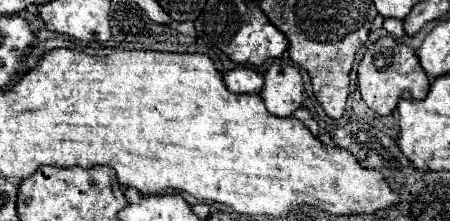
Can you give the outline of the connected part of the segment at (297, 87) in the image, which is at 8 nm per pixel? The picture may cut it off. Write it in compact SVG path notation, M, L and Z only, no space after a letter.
M271 65L265 73L261 97L271 115L291 117L303 103L303 77L293 65Z

